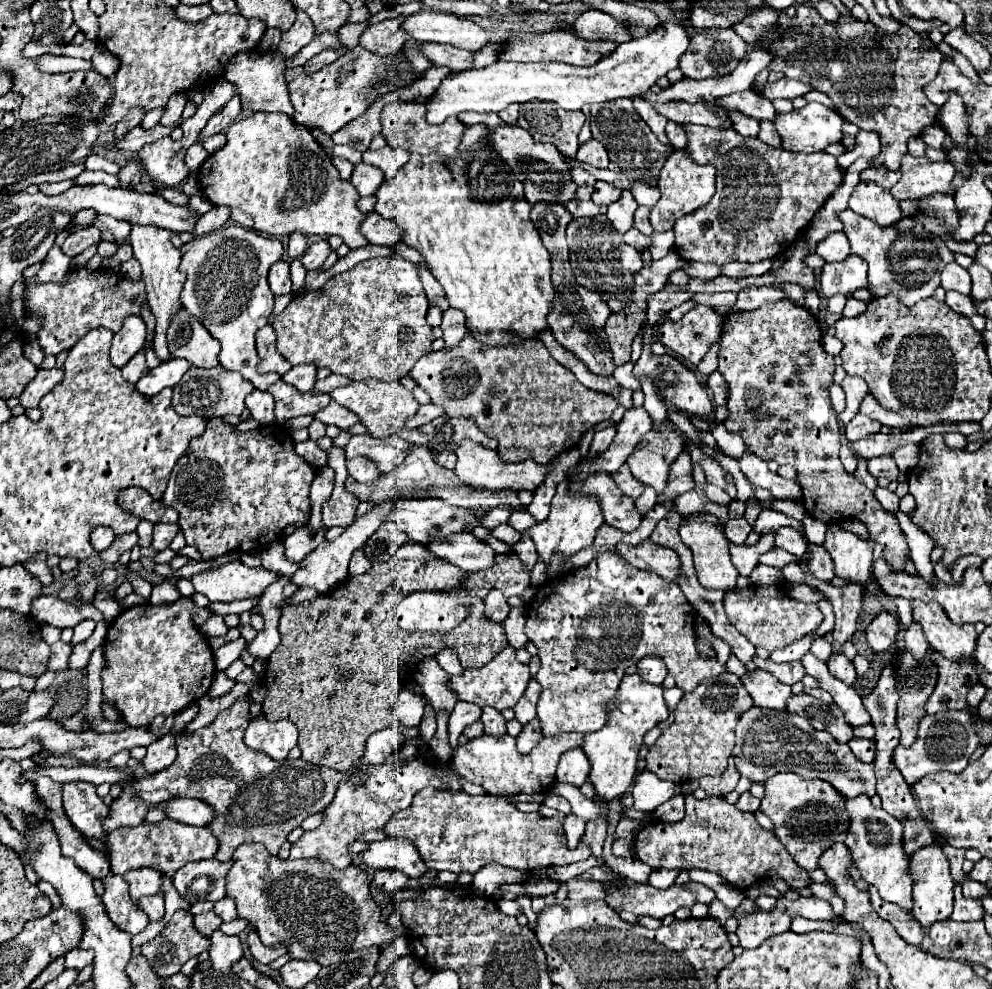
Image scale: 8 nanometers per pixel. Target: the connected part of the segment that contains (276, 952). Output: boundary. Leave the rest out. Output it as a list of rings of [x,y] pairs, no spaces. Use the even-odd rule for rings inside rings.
[[[254,930],[248,934],[248,946],[250,946],[252,956],[254,956],[258,962],[262,962],[262,964],[270,964],[270,962],[274,962],[278,956],[282,956],[282,954],[286,954],[286,952],[288,952],[286,944],[264,946],[264,944],[260,942],[258,932],[254,932]]]

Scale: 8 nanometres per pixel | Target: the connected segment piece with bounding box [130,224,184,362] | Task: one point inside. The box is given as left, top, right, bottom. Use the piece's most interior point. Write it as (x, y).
(159, 259)

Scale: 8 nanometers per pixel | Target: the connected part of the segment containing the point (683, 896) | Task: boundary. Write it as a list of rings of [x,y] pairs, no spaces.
[[[602,864],[600,868],[602,868],[606,874],[614,876],[618,882],[624,882],[624,884],[620,884],[620,886],[616,886],[614,882],[608,882],[608,880],[602,882],[602,886],[606,888],[606,902],[608,902],[618,914],[620,914],[620,912],[632,912],[632,914],[636,914],[636,916],[654,916],[654,918],[664,918],[664,916],[668,916],[668,914],[674,914],[674,912],[676,912],[678,908],[682,908],[682,906],[690,908],[690,906],[696,904],[696,902],[710,904],[710,902],[714,900],[714,892],[712,892],[710,888],[698,884],[698,882],[686,882],[686,884],[682,884],[682,886],[674,884],[674,886],[670,886],[670,888],[666,888],[666,890],[658,890],[658,888],[650,886],[648,882],[642,884],[642,882],[636,882],[636,880],[624,878],[624,876],[612,872],[606,864]]]

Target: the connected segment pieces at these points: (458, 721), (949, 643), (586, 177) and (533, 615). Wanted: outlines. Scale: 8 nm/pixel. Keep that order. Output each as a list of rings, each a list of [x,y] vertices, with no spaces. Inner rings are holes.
[[[458,702],[456,708],[450,712],[450,718],[448,718],[448,734],[450,734],[450,746],[456,748],[458,746],[458,736],[462,734],[462,730],[480,720],[480,706],[476,704],[468,704],[468,702]]]
[[[910,600],[912,618],[916,624],[922,626],[922,632],[928,644],[942,652],[946,658],[970,658],[976,646],[976,630],[974,624],[956,626],[944,612],[940,604]]]
[[[572,168],[572,170],[570,170],[570,176],[572,176],[572,180],[574,180],[576,186],[592,186],[592,184],[596,182],[596,178],[590,176],[590,174],[588,174],[586,170],[582,170],[582,168]]]
[[[614,552],[598,554],[588,566],[566,574],[556,584],[550,584],[546,594],[548,598],[534,598],[534,604],[530,604],[524,628],[528,640],[538,648],[542,662],[536,680],[542,686],[538,720],[544,736],[554,736],[560,732],[590,734],[600,730],[610,718],[608,702],[614,700],[624,672],[648,654],[660,656],[666,662],[668,674],[684,692],[692,692],[702,680],[726,672],[726,664],[720,664],[716,656],[700,654],[698,636],[694,632],[696,612],[678,584],[666,584],[666,580],[660,580],[654,572],[642,572]]]

